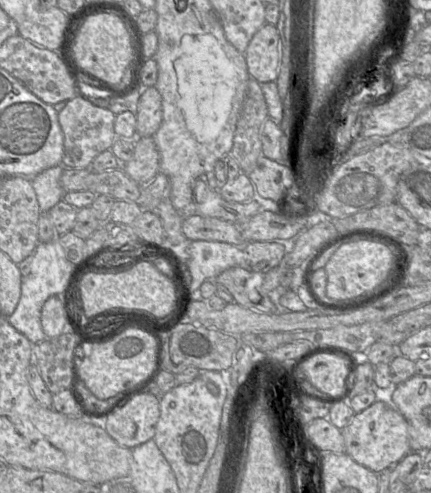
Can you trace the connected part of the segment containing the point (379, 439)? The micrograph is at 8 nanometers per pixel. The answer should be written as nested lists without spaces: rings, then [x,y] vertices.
[[[376,401],[362,412],[356,413],[350,423],[340,430],[345,443],[345,453],[376,474],[393,468],[411,452],[406,419],[393,406],[382,401]]]

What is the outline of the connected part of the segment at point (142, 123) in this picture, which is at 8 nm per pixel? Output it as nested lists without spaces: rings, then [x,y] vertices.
[[[155,86],[143,88],[135,115],[136,138],[152,137],[162,122],[162,98]]]

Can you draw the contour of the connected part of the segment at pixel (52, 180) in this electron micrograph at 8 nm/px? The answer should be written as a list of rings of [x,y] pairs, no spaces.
[[[62,165],[54,166],[31,179],[41,213],[48,212],[63,200],[61,175],[64,169]]]

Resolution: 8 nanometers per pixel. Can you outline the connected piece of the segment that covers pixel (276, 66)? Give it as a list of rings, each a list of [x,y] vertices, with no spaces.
[[[265,23],[243,53],[248,73],[260,84],[275,82],[281,66],[280,36],[275,25]]]

